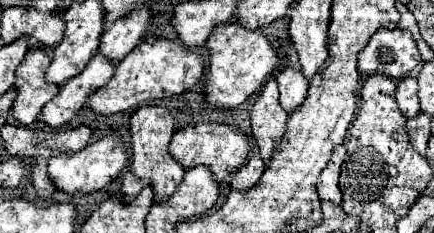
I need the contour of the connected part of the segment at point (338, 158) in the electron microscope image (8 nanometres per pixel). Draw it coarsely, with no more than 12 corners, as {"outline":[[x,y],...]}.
{"outline":[[337,146],[317,180],[319,198],[341,204],[339,170],[345,146]]}

